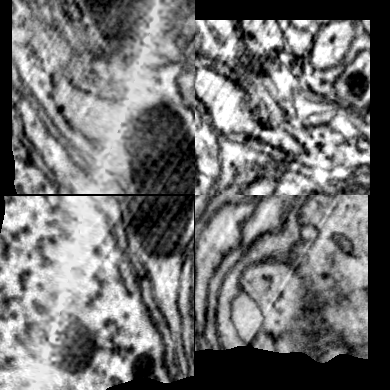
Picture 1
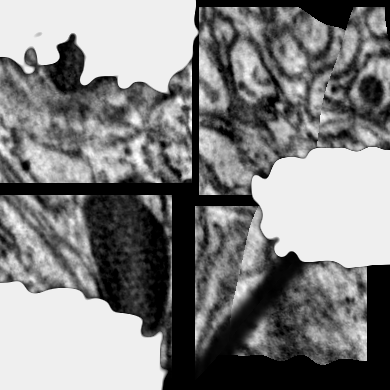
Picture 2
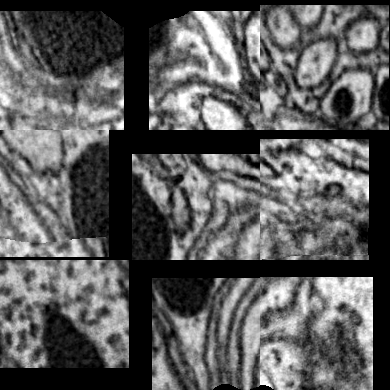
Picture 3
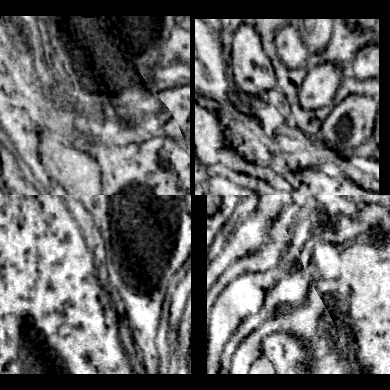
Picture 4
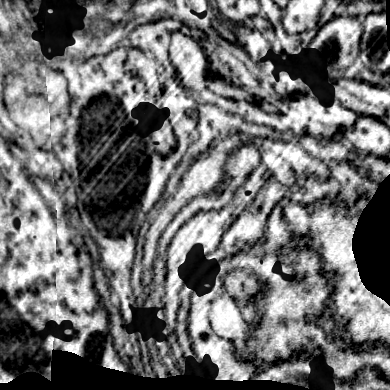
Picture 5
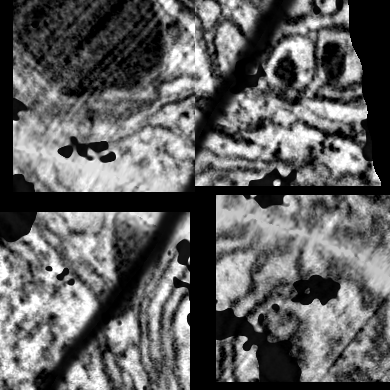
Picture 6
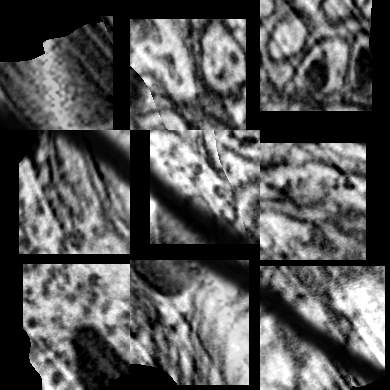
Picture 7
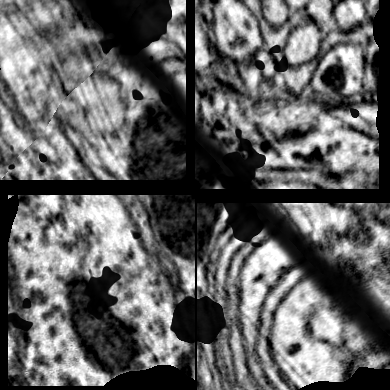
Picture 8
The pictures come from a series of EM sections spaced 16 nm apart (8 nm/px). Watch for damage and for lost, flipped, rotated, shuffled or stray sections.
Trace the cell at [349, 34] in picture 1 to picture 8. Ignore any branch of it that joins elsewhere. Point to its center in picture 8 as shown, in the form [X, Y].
[303, 46]

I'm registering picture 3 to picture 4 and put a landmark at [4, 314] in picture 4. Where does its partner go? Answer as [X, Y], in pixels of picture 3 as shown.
[28, 305]

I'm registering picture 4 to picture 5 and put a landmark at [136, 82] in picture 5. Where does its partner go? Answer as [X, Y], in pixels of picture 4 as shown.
[170, 174]

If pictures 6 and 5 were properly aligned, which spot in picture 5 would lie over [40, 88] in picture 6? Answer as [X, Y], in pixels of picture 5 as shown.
[23, 33]

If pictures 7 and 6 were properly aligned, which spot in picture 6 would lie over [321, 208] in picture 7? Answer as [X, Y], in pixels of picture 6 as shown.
[312, 173]

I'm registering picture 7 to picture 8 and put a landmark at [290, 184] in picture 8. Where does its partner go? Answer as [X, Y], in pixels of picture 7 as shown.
[263, 214]

